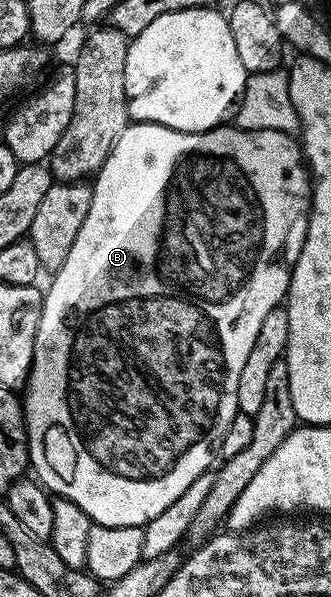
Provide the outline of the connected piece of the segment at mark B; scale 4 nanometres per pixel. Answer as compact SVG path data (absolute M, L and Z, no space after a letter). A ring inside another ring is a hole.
M131 122L120 133L116 145L112 145L112 153L104 161L104 165L98 174L93 176L92 205L88 209L88 217L84 217L84 225L80 225L80 233L76 233L76 241L72 241L72 249L68 249L68 257L64 260L64 265L56 272L53 272L50 288L45 288L42 296L42 312L40 313L40 325L36 325L36 345L32 353L32 365L30 366L30 376L26 378L24 394L21 396L22 416L26 422L26 444L30 454L30 467L33 478L37 479L51 496L66 499L75 507L81 509L91 521L91 524L99 523L109 527L119 527L120 525L132 525L133 527L145 527L151 515L164 513L168 505L192 481L196 481L198 475L205 475L211 470L210 462L216 459L218 442L224 437L228 425L232 425L232 417L236 417L240 412L236 401L236 389L240 385L240 373L244 370L244 361L248 361L248 353L252 353L252 345L256 345L256 337L260 333L260 324L272 309L283 306L286 298L286 290L292 277L292 269L300 257L300 249L304 249L304 237L308 233L308 221L310 220L310 197L312 194L312 180L310 169L306 165L306 156L302 153L299 140L293 134L285 131L273 131L264 129L263 131L242 131L237 125L223 125L213 127L211 131L197 131L188 133L187 131L173 131L159 123L135 123Z

